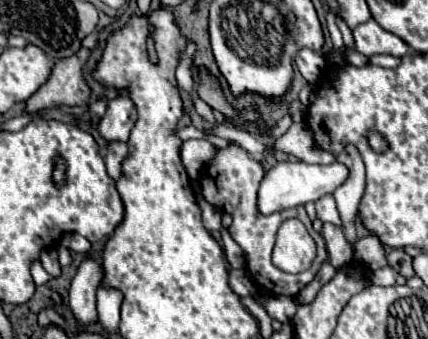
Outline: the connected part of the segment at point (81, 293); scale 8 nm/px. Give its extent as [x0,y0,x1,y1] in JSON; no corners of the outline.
[69,255,103,323]

